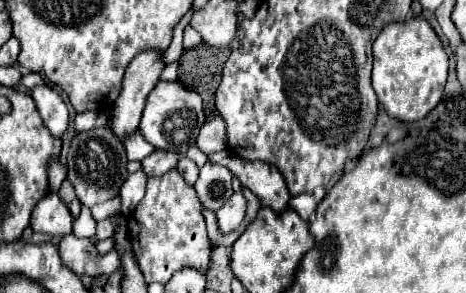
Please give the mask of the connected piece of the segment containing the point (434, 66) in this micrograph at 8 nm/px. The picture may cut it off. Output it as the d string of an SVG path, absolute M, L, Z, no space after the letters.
M411 17L405 23L385 25L373 43L373 57L373 89L391 117L407 123L419 121L441 101L449 57L425 19Z

